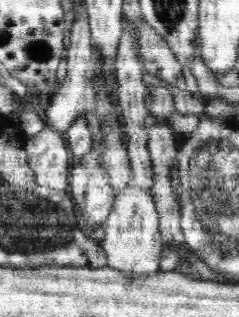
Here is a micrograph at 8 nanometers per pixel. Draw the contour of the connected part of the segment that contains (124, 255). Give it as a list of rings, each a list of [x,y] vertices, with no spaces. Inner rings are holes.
[[[131,179],[131,184],[123,192],[116,193],[114,207],[106,218],[106,236],[101,241],[107,255],[107,264],[112,268],[122,269],[128,273],[154,273],[160,268],[160,258],[163,250],[163,239],[159,232],[159,218],[155,208],[153,196],[148,191],[138,188]]]

